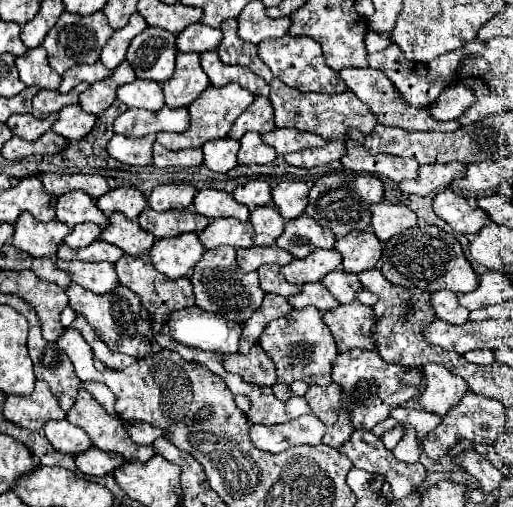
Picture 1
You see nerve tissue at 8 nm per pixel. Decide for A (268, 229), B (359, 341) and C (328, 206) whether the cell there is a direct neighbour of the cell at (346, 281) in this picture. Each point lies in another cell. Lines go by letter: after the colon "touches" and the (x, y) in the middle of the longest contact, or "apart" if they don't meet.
A: apart
B: touches (356, 300)
C: apart

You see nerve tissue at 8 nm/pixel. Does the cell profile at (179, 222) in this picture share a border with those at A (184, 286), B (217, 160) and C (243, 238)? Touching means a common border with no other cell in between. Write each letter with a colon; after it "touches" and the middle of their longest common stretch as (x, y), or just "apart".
A: apart
B: apart
C: touches (205, 227)

